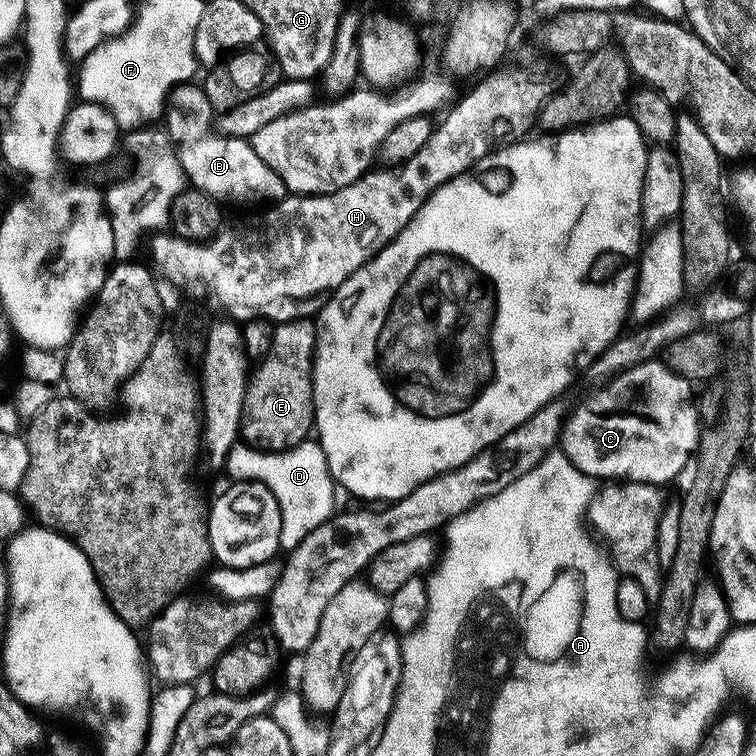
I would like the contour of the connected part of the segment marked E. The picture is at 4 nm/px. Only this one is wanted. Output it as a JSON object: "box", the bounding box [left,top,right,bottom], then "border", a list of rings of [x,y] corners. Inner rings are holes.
{"box":[239,319,316,452],"border":[[[311,319],[288,320],[273,327],[269,352],[255,365],[247,379],[239,435],[249,448],[284,452],[309,439],[314,428],[312,361],[315,354],[316,325]]]}

